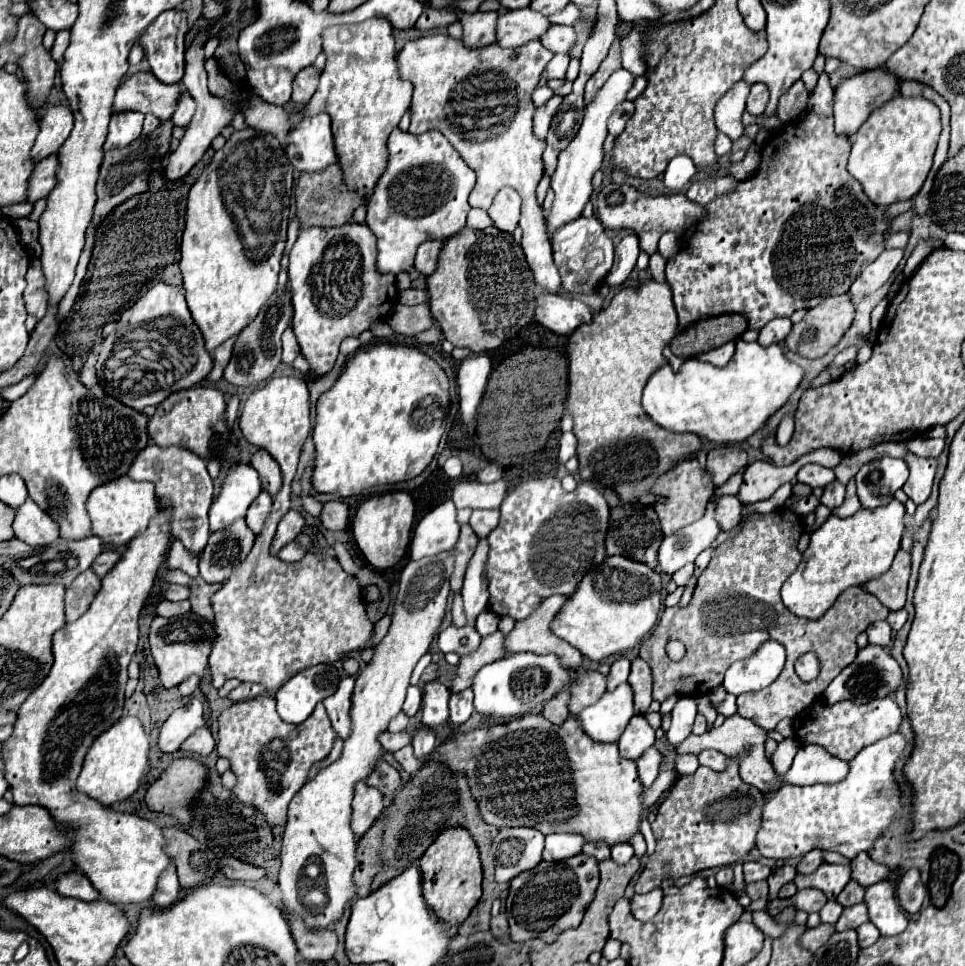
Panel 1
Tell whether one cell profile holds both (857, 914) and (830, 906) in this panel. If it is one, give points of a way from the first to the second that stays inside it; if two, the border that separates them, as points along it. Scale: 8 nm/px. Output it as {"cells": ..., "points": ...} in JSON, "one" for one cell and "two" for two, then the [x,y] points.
{"cells":"two","points":[[834,926],[835,923],[837,923],[837,921],[839,920],[839,917],[841,916],[841,913],[843,912],[844,908]]}

